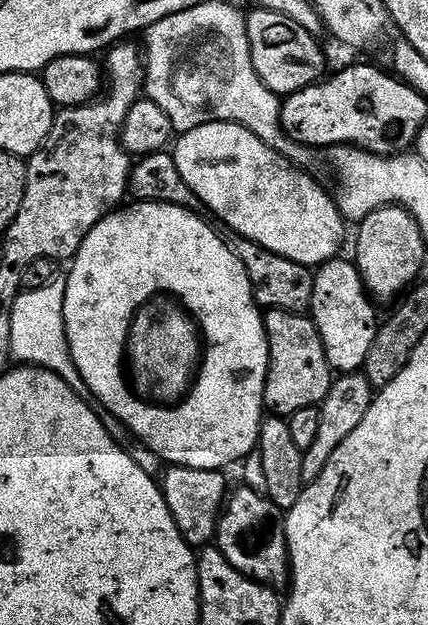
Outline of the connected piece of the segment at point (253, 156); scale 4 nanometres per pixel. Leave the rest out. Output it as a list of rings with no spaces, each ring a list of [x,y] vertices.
[[[232,121],[206,122],[181,132],[173,142],[171,155],[186,185],[214,211],[216,217],[267,250],[309,267],[328,261],[343,250],[347,224],[335,198],[329,192],[327,194],[314,178],[299,172],[295,164],[268,148],[248,128]]]

